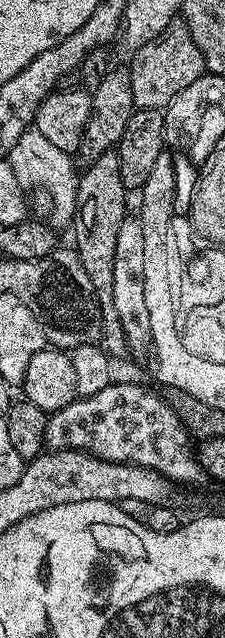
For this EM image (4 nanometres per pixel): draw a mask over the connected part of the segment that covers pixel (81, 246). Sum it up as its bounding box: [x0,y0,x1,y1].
[71,152,128,358]

